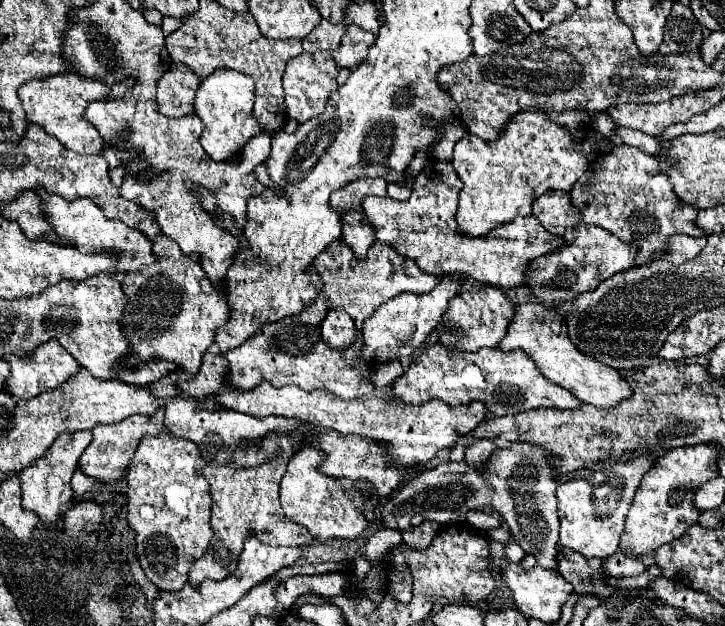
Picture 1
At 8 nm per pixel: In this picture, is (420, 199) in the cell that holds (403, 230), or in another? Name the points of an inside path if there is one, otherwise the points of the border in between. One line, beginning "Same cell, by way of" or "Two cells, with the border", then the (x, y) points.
Same cell, by way of (407, 211)

